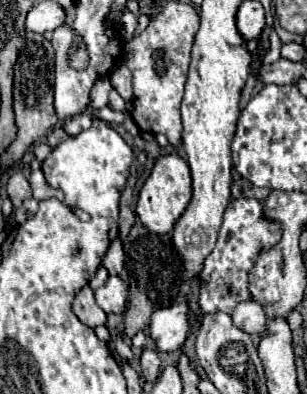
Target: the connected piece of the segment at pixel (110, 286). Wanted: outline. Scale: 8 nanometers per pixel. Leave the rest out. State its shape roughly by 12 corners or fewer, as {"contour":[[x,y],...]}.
{"contour":[[119,276],[95,290],[95,300],[107,314],[125,310],[127,288]]}

